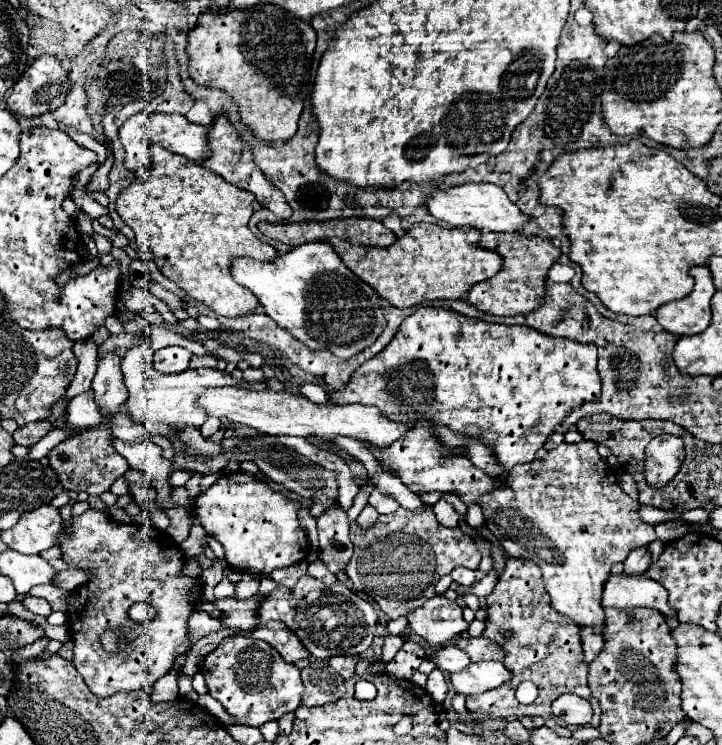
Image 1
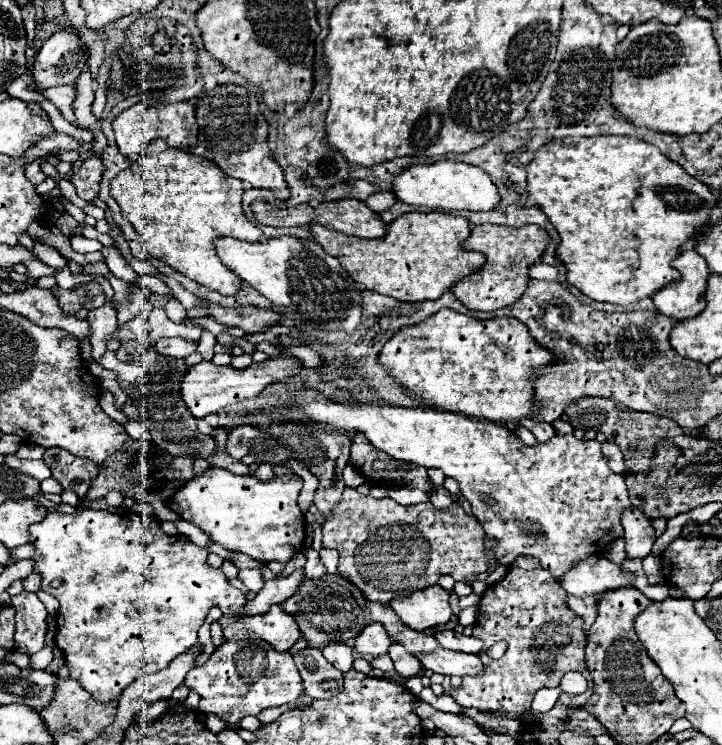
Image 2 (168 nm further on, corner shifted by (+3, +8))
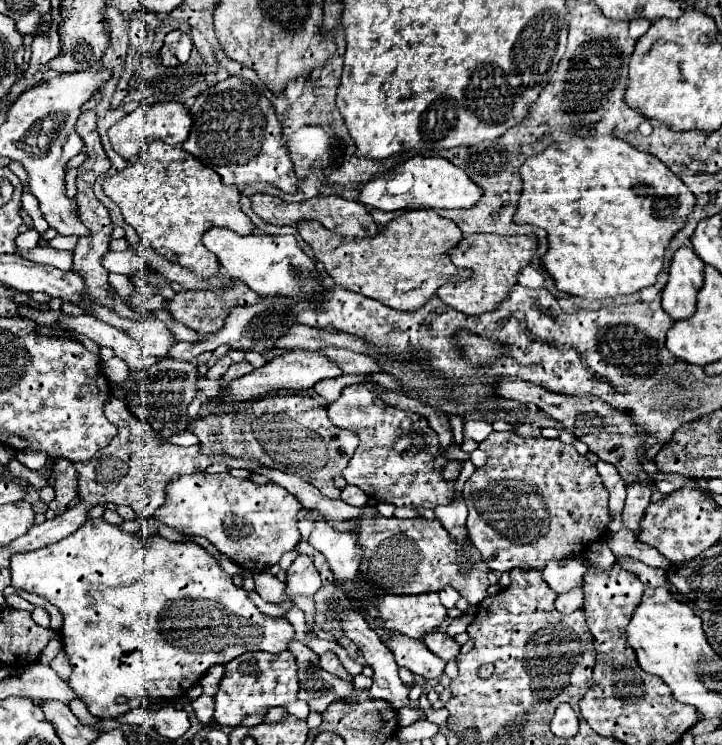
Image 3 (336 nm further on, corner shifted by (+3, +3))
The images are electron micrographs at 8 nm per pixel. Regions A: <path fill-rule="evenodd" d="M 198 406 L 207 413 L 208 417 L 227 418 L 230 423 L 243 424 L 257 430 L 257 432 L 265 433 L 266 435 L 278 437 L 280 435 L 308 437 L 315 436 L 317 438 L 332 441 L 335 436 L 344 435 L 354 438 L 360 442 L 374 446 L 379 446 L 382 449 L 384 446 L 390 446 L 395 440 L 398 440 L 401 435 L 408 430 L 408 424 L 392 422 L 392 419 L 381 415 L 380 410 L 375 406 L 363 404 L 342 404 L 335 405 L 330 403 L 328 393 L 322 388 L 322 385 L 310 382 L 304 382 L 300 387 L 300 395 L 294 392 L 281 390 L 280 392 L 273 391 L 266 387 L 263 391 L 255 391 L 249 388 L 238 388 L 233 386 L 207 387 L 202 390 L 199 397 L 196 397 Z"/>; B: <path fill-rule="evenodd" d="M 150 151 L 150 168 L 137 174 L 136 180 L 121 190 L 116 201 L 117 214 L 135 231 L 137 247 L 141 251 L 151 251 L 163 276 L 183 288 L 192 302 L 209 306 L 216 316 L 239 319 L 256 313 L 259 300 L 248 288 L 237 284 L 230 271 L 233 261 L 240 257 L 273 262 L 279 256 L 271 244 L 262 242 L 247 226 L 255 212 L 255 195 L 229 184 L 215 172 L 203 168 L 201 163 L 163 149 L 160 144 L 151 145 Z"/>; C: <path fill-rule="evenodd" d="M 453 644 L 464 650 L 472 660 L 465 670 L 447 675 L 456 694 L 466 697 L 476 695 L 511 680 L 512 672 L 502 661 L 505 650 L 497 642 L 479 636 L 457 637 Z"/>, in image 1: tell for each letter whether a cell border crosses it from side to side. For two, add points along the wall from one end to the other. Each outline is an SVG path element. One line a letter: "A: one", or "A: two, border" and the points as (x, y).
A: two, border (300, 395), (304, 395), (309, 400), (320, 404), (329, 403)
B: one
C: two, border (501, 661), (483, 660), (472, 663)

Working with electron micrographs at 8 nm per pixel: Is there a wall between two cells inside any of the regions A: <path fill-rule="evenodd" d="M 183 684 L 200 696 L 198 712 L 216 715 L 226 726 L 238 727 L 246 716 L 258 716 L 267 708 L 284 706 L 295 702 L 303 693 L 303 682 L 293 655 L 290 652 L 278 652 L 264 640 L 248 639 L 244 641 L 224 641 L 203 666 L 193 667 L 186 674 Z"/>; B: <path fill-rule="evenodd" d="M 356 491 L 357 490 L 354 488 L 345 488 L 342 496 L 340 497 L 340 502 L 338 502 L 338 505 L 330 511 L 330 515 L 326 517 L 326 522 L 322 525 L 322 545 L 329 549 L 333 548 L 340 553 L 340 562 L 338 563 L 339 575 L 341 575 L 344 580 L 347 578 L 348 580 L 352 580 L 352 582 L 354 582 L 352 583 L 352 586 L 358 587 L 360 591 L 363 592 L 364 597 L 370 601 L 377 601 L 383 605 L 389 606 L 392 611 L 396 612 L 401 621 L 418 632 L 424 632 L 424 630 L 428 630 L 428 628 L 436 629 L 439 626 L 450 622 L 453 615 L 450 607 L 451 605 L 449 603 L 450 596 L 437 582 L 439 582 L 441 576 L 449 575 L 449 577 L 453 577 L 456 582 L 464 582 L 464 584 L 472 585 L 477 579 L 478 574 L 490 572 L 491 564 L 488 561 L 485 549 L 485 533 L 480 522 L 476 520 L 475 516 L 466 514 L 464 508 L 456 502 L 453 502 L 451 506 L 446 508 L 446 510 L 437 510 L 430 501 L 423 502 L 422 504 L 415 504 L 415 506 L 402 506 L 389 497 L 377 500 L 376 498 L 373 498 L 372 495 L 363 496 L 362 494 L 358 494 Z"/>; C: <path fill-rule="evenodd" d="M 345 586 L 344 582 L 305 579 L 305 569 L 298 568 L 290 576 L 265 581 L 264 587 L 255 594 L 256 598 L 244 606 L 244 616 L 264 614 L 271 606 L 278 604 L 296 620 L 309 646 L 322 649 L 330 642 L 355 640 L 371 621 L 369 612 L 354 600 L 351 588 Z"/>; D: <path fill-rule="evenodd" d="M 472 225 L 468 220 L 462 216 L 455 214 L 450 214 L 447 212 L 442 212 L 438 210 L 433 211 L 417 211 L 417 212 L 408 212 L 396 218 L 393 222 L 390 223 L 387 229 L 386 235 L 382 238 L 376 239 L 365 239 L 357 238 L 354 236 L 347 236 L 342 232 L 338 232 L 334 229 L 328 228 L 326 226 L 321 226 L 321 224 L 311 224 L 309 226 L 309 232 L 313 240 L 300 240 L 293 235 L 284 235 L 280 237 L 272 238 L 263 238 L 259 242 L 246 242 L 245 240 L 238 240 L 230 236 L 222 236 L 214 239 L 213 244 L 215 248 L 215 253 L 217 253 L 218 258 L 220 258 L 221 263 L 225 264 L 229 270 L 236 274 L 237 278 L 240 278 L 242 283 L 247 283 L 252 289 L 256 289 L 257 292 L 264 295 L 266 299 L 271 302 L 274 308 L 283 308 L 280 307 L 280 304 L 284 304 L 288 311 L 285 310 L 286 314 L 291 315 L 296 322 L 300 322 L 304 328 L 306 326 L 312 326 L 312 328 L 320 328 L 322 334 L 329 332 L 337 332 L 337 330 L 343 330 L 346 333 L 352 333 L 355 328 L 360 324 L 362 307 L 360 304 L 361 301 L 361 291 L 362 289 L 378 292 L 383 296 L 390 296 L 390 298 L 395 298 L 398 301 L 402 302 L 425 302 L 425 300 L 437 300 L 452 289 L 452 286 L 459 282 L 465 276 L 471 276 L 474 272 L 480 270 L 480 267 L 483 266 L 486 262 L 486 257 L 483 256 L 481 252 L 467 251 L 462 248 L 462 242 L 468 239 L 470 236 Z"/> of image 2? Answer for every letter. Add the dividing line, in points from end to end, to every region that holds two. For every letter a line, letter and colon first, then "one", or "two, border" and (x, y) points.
A: one
B: two, border (436, 583), (416, 589), (410, 593), (398, 594), (388, 605)
C: two, border (304, 578), (300, 587), (279, 605)
D: two, border (313, 238), (338, 260), (341, 268), (362, 288)

